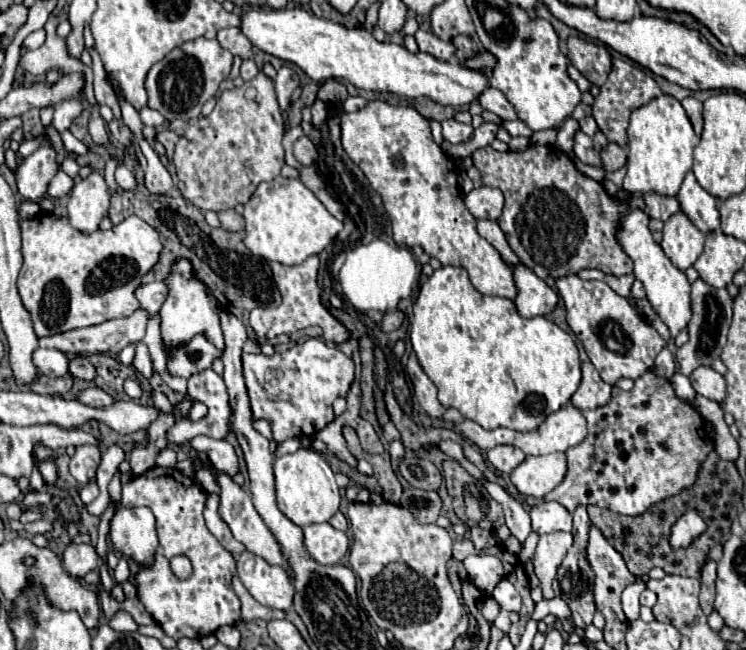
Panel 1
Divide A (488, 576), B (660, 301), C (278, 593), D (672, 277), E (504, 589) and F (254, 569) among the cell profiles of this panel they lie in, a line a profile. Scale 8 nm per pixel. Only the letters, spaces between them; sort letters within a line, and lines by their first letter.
A
B D
C F
E

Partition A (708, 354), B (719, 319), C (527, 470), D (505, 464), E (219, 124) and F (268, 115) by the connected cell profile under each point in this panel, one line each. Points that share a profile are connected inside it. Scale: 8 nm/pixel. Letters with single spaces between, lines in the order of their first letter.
A B
C
D
E F

